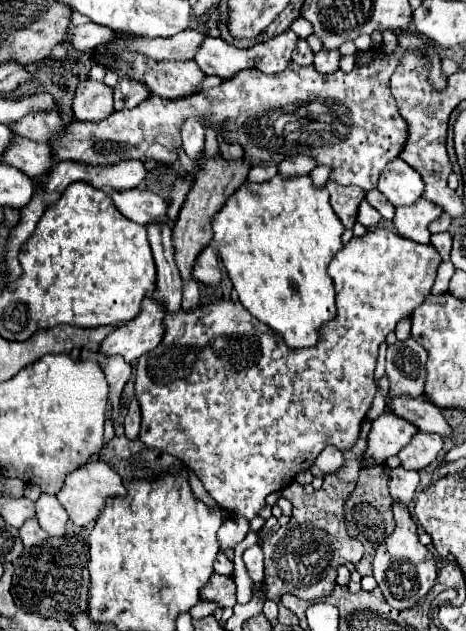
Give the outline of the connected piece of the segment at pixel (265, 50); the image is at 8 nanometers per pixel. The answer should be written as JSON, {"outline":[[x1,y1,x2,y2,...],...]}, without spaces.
{"outline":[[287,30,285,34,279,34,267,42,259,42,251,48,237,48,229,42,225,42,221,36,213,38,213,36,205,36,205,40,201,42,201,46,197,48,195,54,195,62,199,64,199,68,207,74,207,76,221,76,221,78,231,78,233,74,237,74,239,70,245,68,257,68,261,72,267,74,275,74,275,72,283,72,287,68,287,64,291,62,291,52,297,46,299,36,293,30]]}

